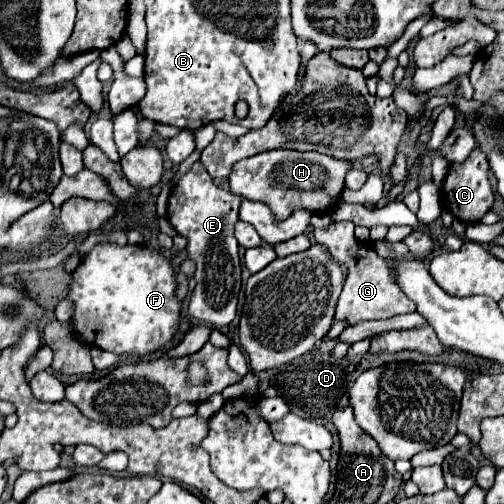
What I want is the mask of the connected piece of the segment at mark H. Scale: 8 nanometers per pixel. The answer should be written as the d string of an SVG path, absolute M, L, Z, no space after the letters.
M268 150L234 164L228 176L228 184L232 194L238 194L248 200L266 202L274 216L278 216L278 220L284 220L298 208L310 212L326 212L332 204L338 202L344 188L344 176L348 170L350 162L336 160L318 152Z

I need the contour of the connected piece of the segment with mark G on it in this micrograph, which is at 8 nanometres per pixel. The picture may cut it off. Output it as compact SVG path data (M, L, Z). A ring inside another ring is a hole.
M334 222L334 224L330 224L330 228L314 230L314 238L318 244L324 244L330 250L334 260L348 266L348 280L340 294L334 320L346 320L346 324L356 324L362 320L392 318L396 314L408 314L408 312L416 310L414 302L408 300L406 294L396 284L390 264L386 260L378 258L374 248L362 246L356 240L354 222Z

